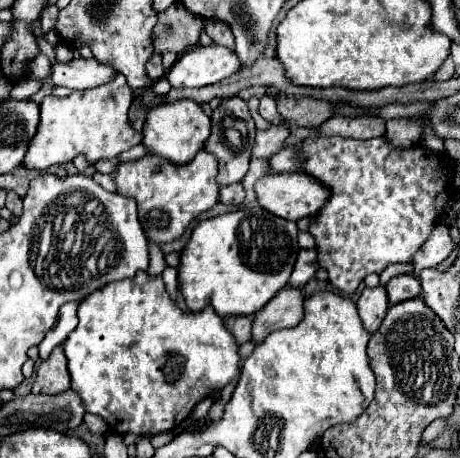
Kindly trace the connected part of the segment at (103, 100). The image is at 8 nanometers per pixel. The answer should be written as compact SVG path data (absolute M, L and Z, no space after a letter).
M121 74L115 76L109 84L103 84L103 86L91 88L91 90L77 90L67 98L47 94L41 102L41 122L39 122L37 134L31 138L31 142L27 146L23 166L29 170L47 170L53 164L67 164L79 154L83 154L87 158L89 166L93 166L95 162L99 162L103 158L113 158L113 156L141 144L143 134L133 130L133 126L129 124L131 104L133 104L133 90L127 86L125 76L121 76Z

